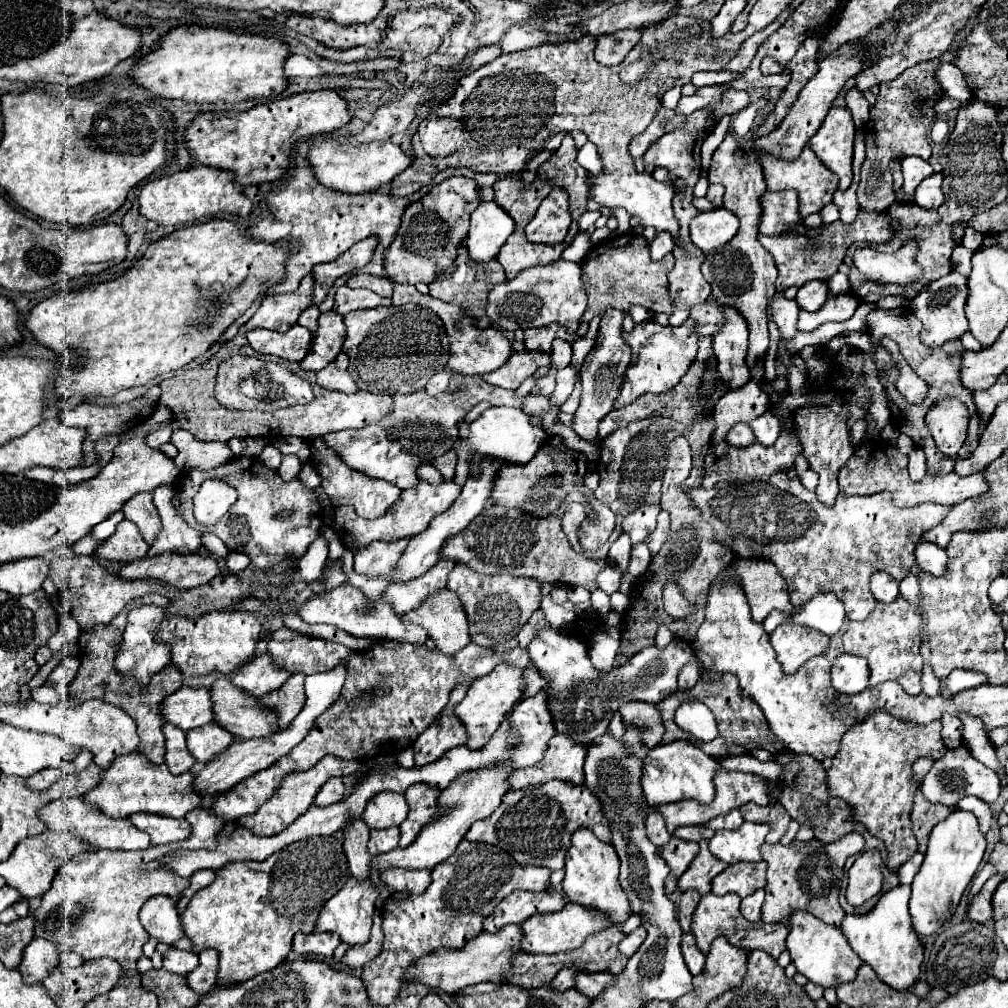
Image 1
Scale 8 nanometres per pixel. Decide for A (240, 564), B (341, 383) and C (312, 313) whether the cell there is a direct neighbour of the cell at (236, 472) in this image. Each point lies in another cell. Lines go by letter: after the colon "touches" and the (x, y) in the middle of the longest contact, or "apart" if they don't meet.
A: touches (244, 553)
B: apart
C: apart

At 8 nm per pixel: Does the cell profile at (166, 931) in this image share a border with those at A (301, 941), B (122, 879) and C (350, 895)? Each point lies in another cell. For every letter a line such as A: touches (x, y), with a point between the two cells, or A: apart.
A: apart
B: touches (143, 905)
C: apart

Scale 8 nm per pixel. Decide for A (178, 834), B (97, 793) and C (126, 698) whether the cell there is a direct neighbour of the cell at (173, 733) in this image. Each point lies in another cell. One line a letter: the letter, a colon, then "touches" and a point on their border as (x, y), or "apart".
A: apart
B: touches (174, 773)
C: touches (164, 742)

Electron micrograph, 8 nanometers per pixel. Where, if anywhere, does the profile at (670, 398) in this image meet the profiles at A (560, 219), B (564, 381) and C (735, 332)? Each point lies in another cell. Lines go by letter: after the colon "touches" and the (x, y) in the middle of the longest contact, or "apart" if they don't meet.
A: apart
B: apart
C: touches (712, 350)

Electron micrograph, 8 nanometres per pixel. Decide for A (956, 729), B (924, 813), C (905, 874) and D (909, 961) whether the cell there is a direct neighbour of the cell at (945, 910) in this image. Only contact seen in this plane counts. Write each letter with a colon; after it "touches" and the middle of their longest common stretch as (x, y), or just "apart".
A: apart
B: touches (933, 828)
C: touches (918, 871)
D: touches (912, 925)

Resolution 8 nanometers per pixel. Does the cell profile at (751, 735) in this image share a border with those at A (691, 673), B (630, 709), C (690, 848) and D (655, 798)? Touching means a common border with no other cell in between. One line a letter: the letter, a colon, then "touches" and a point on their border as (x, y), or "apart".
A: touches (695, 683)
B: touches (662, 722)
C: apart
D: touches (707, 752)

